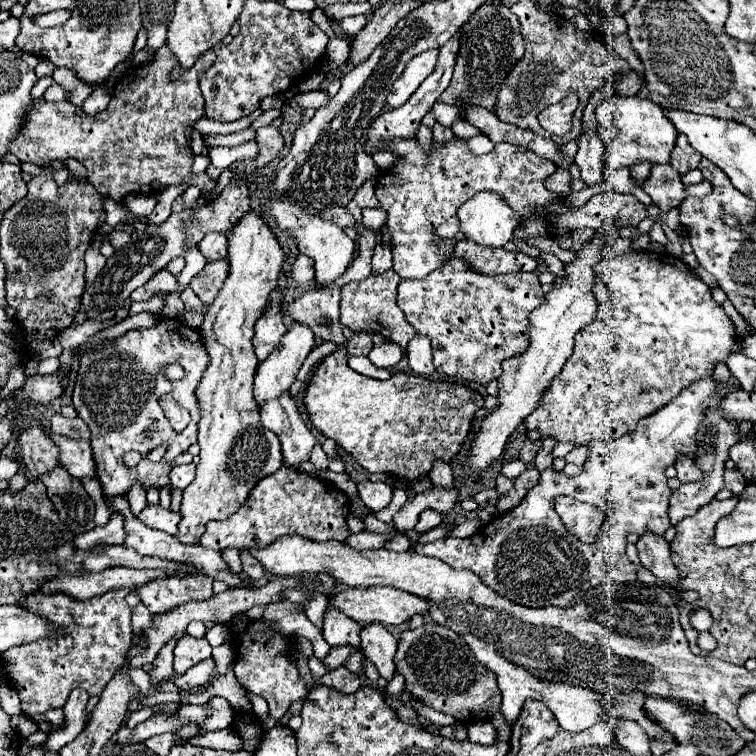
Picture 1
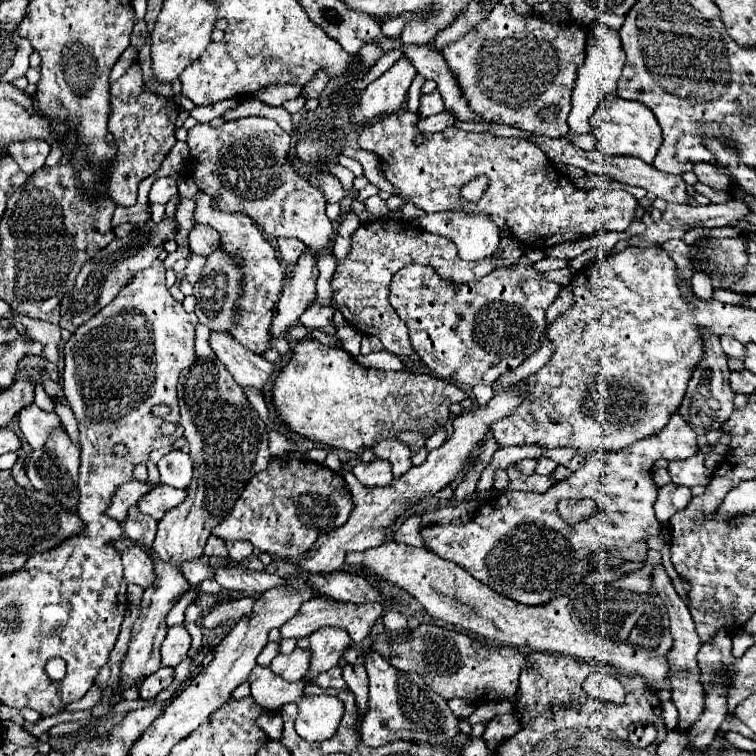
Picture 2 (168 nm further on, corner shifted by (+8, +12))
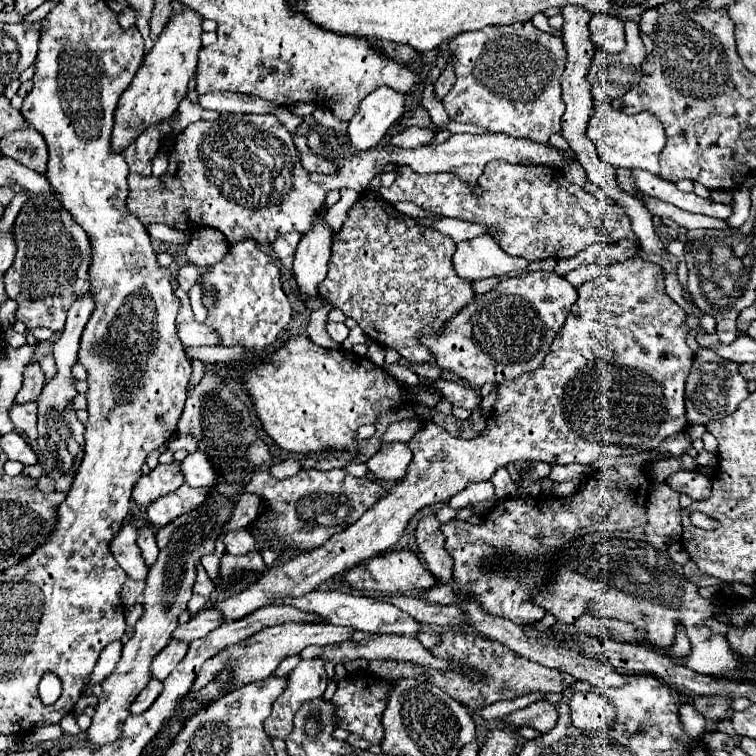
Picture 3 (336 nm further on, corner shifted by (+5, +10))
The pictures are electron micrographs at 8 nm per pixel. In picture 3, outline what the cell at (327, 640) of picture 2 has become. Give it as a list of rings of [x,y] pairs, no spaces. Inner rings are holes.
[[[300,660],[300,664],[288,674],[288,686],[274,702],[272,714],[264,720],[264,732],[270,738],[286,740],[294,728],[294,714],[304,702],[320,698],[326,684],[328,678],[324,672],[324,660]]]

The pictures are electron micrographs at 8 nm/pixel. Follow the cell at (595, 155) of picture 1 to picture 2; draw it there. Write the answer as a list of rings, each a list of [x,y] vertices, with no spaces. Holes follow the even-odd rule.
[[[597,26],[589,34],[587,58],[585,58],[585,64],[579,68],[577,84],[573,88],[573,110],[567,118],[567,124],[571,128],[569,134],[579,136],[579,134],[589,134],[591,132],[589,118],[593,116],[593,112],[597,110],[597,106],[601,104],[605,94],[615,94],[617,92],[617,80],[623,72],[623,66],[625,66],[625,52],[621,48],[619,34],[611,32],[607,26]]]

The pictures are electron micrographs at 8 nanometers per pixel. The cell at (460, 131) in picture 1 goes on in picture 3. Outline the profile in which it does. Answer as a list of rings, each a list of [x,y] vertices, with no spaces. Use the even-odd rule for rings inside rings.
[[[408,128],[408,130],[402,130],[402,134],[394,134],[390,138],[390,144],[398,148],[414,148],[418,144],[428,144],[432,140],[434,140],[434,134],[428,134],[428,130]]]

